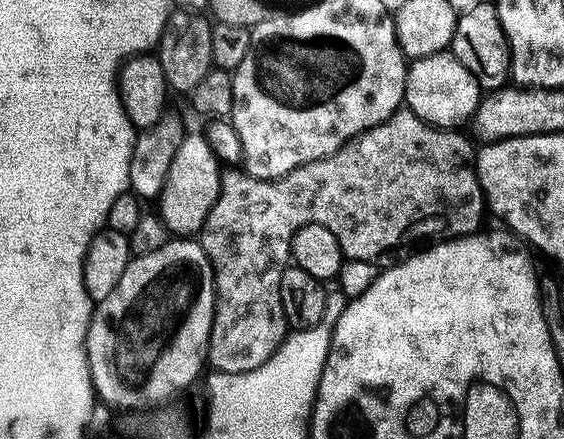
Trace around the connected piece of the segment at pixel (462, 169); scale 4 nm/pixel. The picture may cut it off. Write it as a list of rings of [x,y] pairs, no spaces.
[[[405,107],[396,110],[384,123],[364,130],[359,137],[354,137],[351,141],[345,141],[332,155],[328,155],[324,159],[316,159],[312,163],[304,163],[304,167],[296,167],[296,171],[292,171],[283,177],[277,177],[275,181],[265,181],[259,177],[254,177],[238,167],[227,168],[222,175],[216,203],[212,203],[212,211],[208,211],[208,219],[200,234],[202,250],[206,252],[206,257],[214,272],[214,322],[210,332],[210,346],[206,352],[209,368],[219,373],[247,373],[252,371],[264,364],[277,351],[280,343],[288,335],[284,307],[280,303],[280,295],[276,292],[276,286],[280,283],[282,272],[291,264],[292,239],[296,235],[296,231],[300,231],[300,227],[320,223],[324,227],[328,227],[332,231],[332,235],[336,235],[336,239],[342,248],[343,258],[351,261],[363,261],[364,263],[378,263],[381,262],[380,259],[385,253],[399,252],[398,254],[401,254],[403,251],[413,250],[417,245],[425,247],[435,239],[441,238],[443,234],[447,238],[451,238],[466,237],[470,233],[479,232],[483,228],[482,213],[485,214],[486,212],[486,198],[482,196],[482,188],[478,182],[475,146],[470,146],[469,139],[462,134],[462,131],[438,129],[435,125],[429,125],[427,121],[420,119],[411,109]]]

